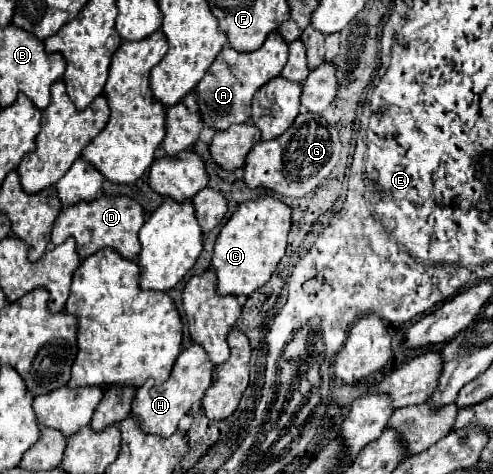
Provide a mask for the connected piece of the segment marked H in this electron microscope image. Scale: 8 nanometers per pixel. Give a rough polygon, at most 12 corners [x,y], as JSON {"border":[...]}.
{"border":[[190,343],[168,381],[136,391],[146,433],[170,437],[212,385],[210,357]]}

